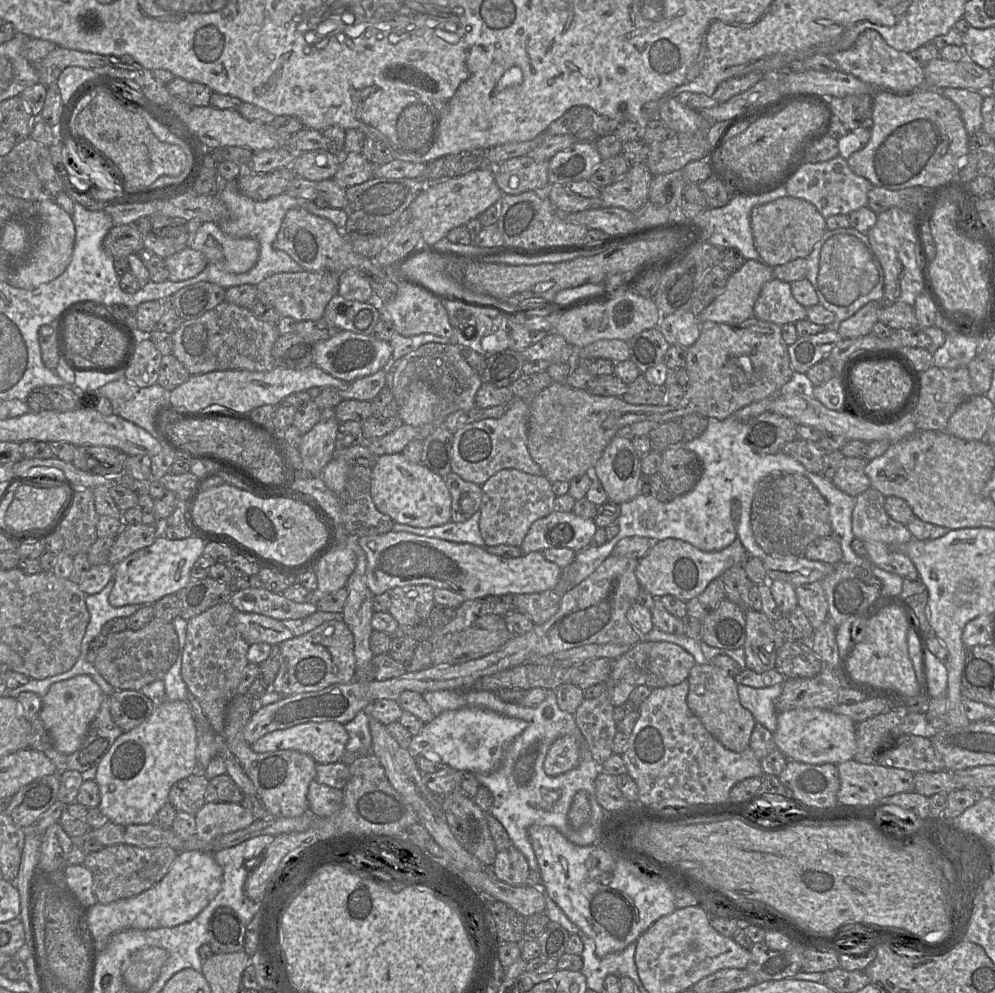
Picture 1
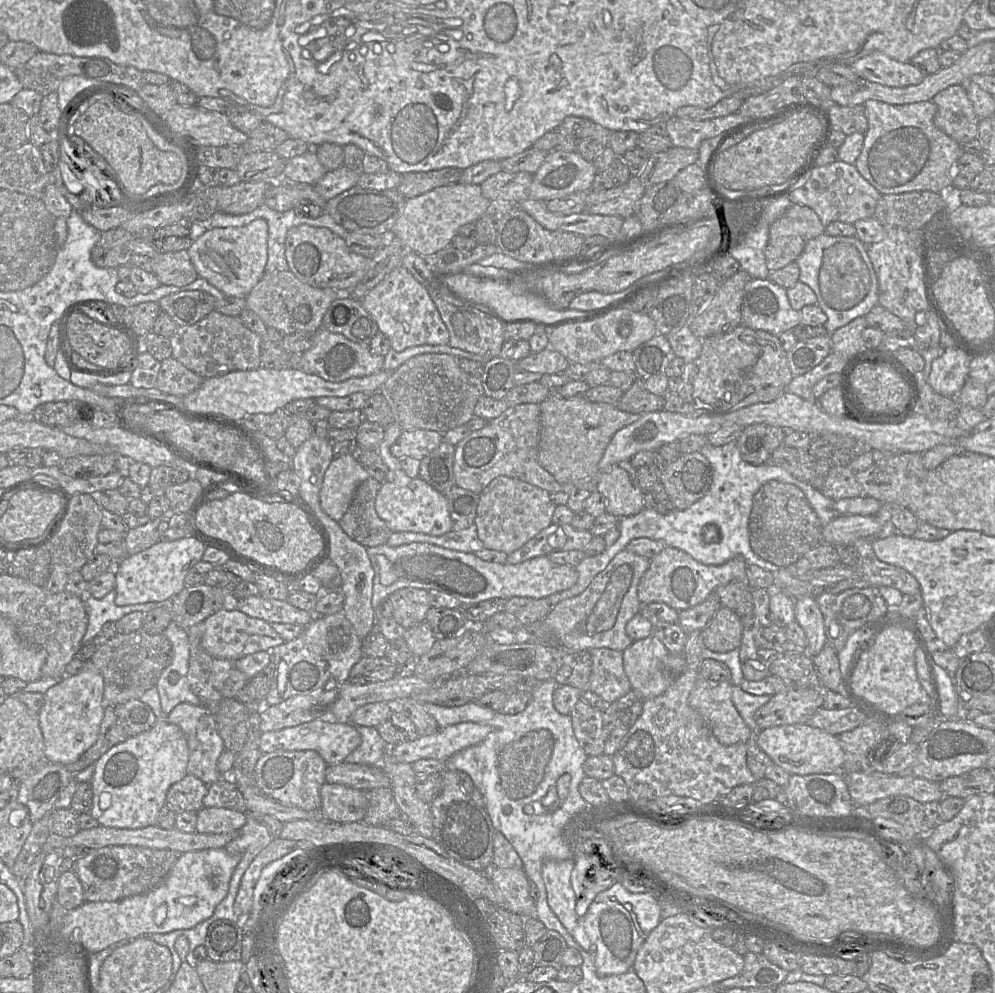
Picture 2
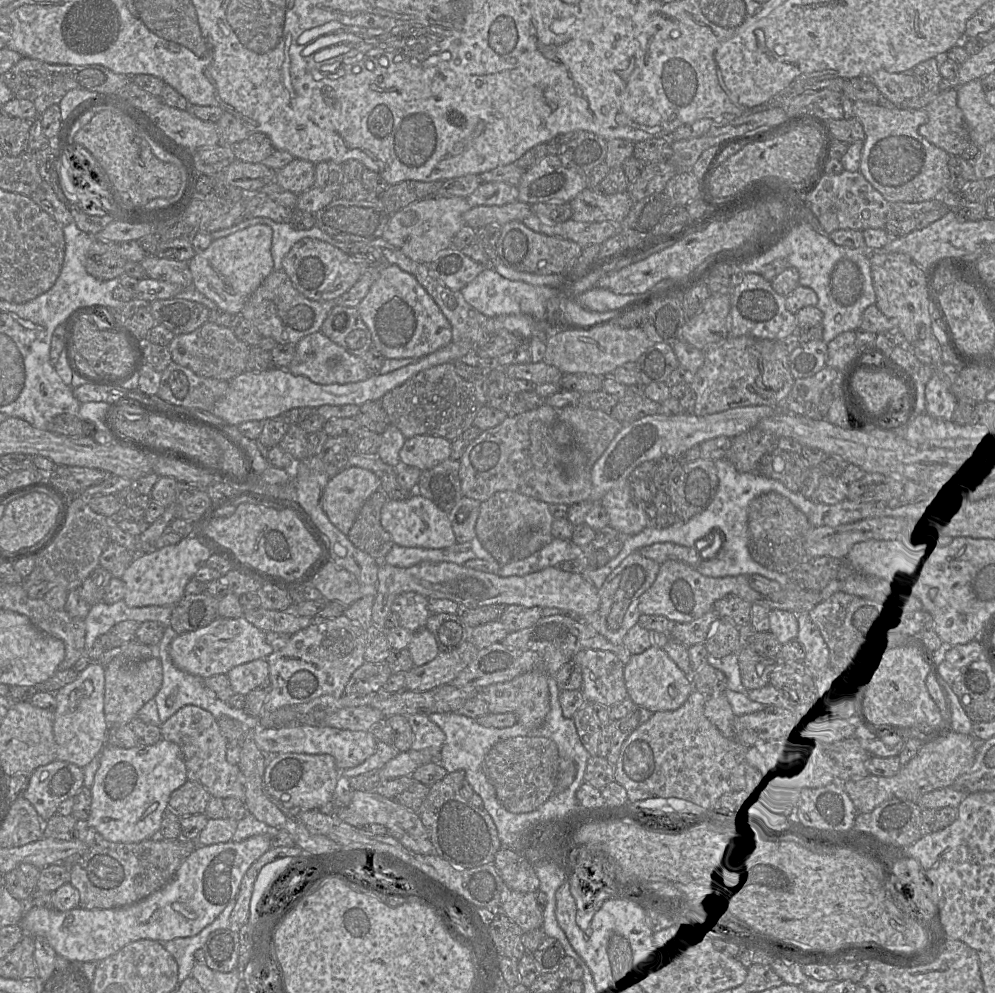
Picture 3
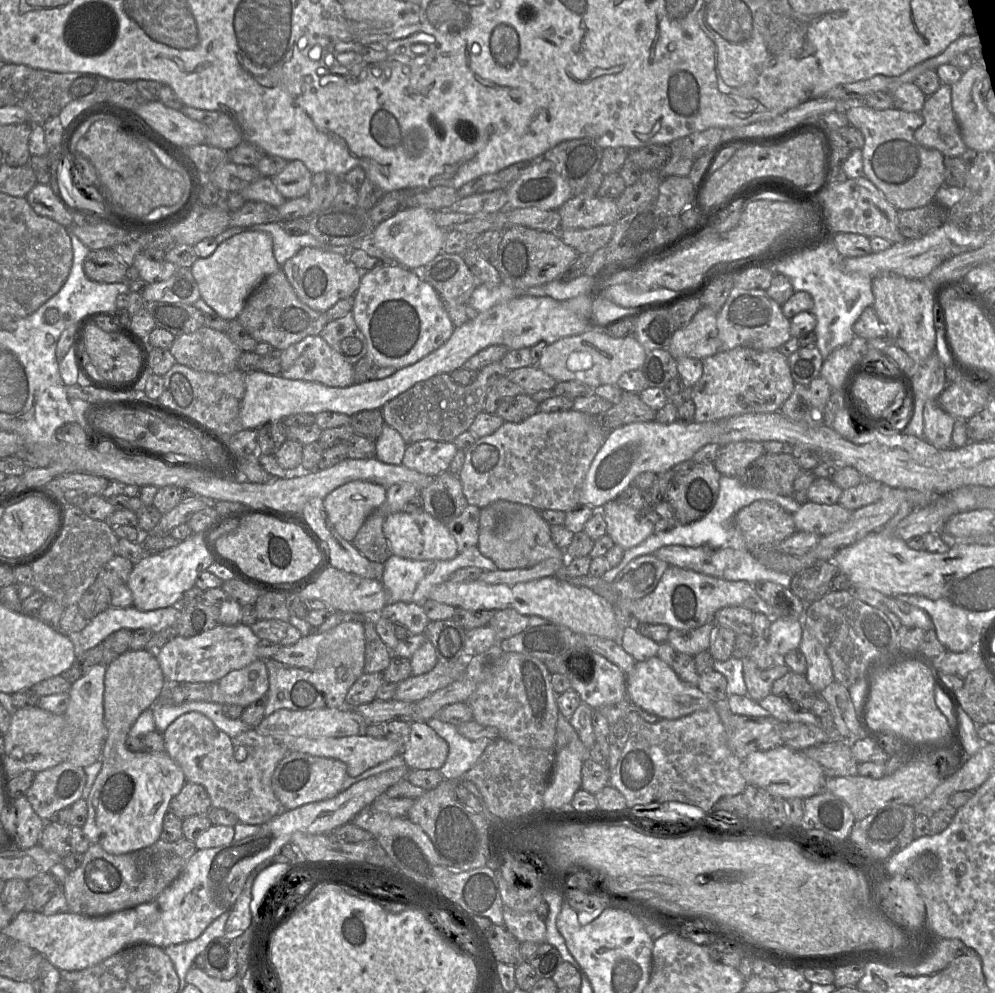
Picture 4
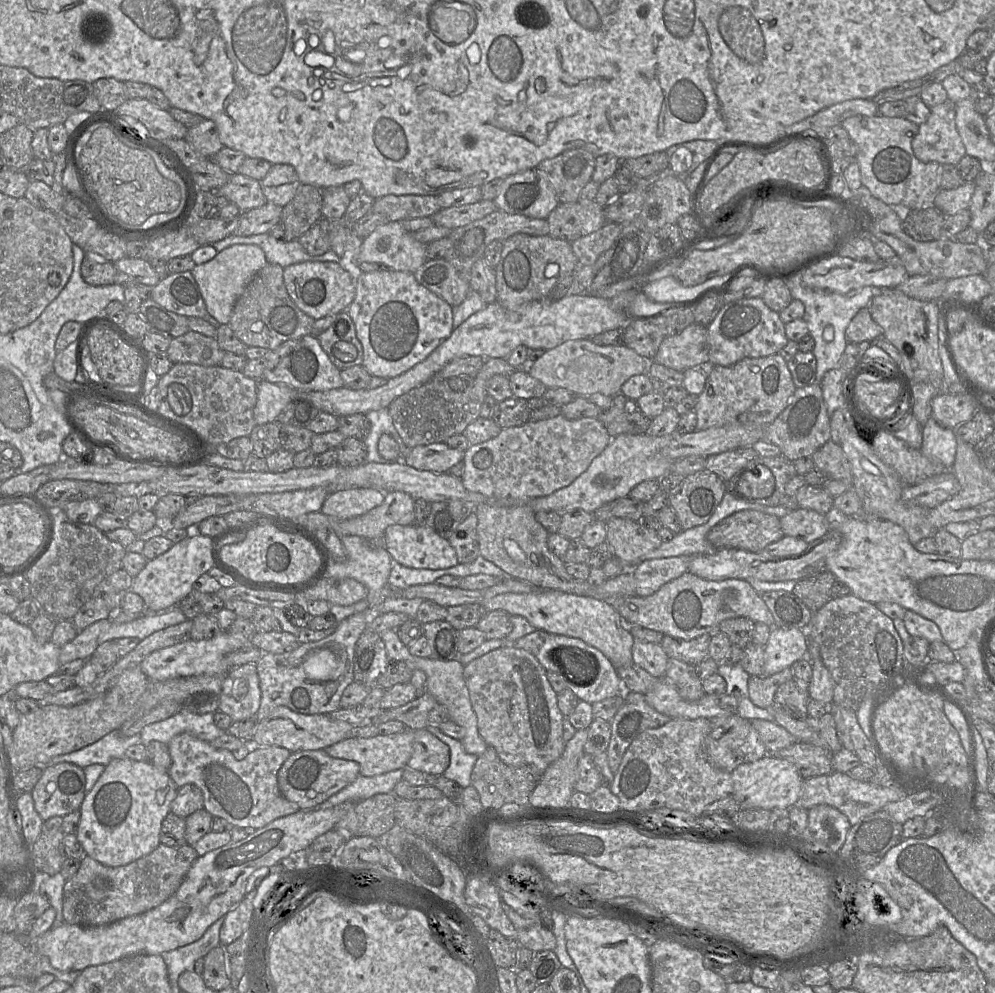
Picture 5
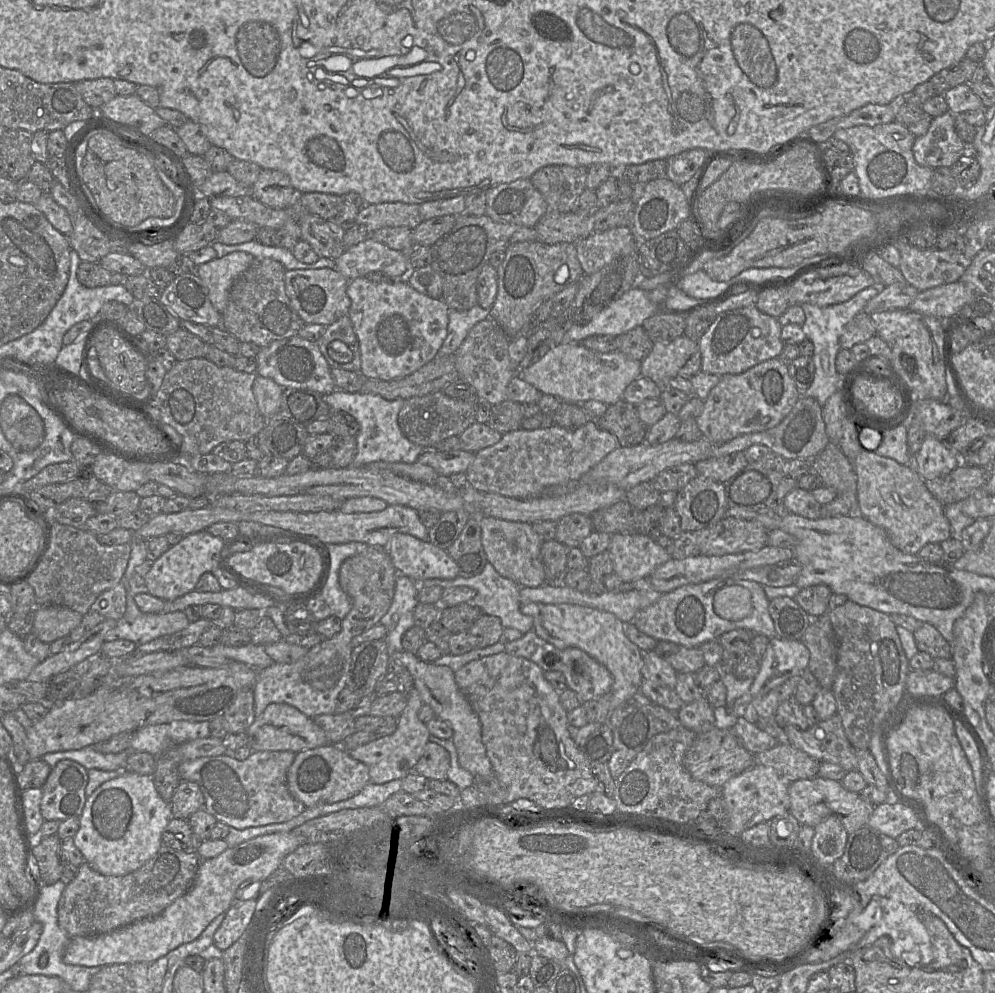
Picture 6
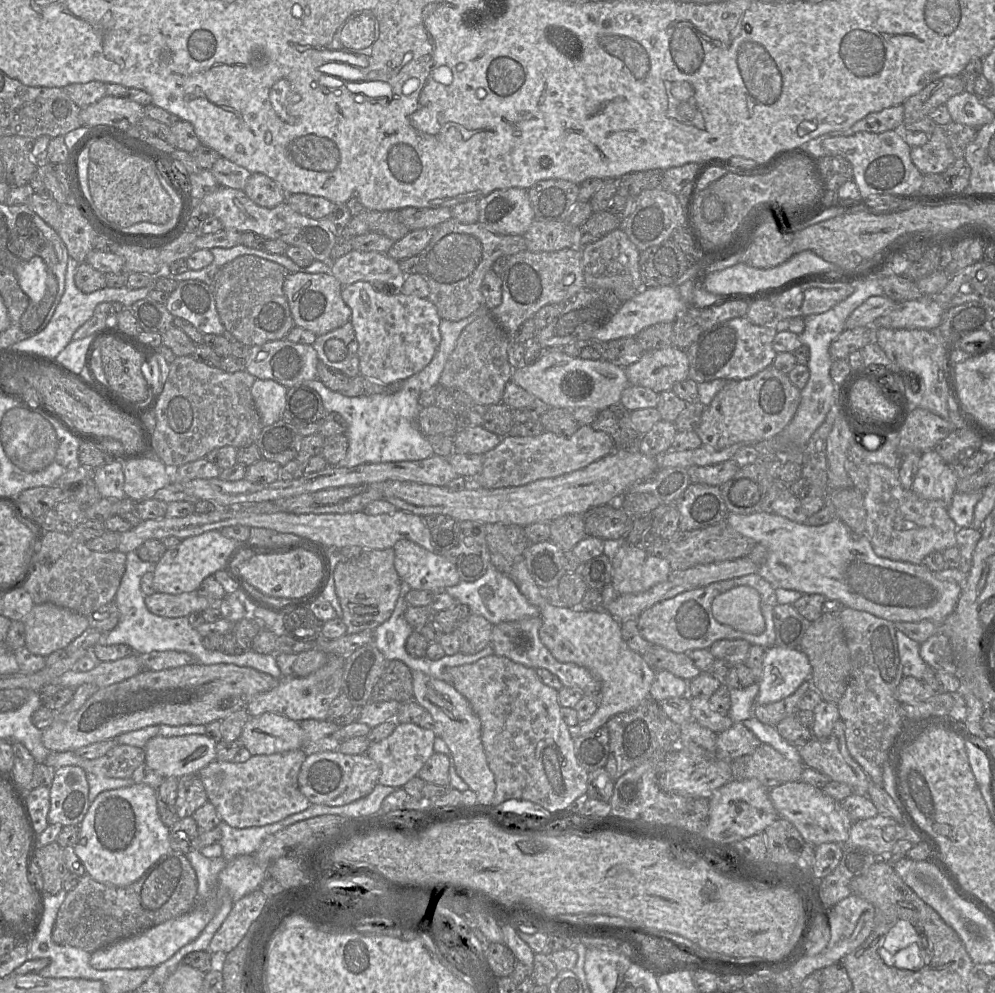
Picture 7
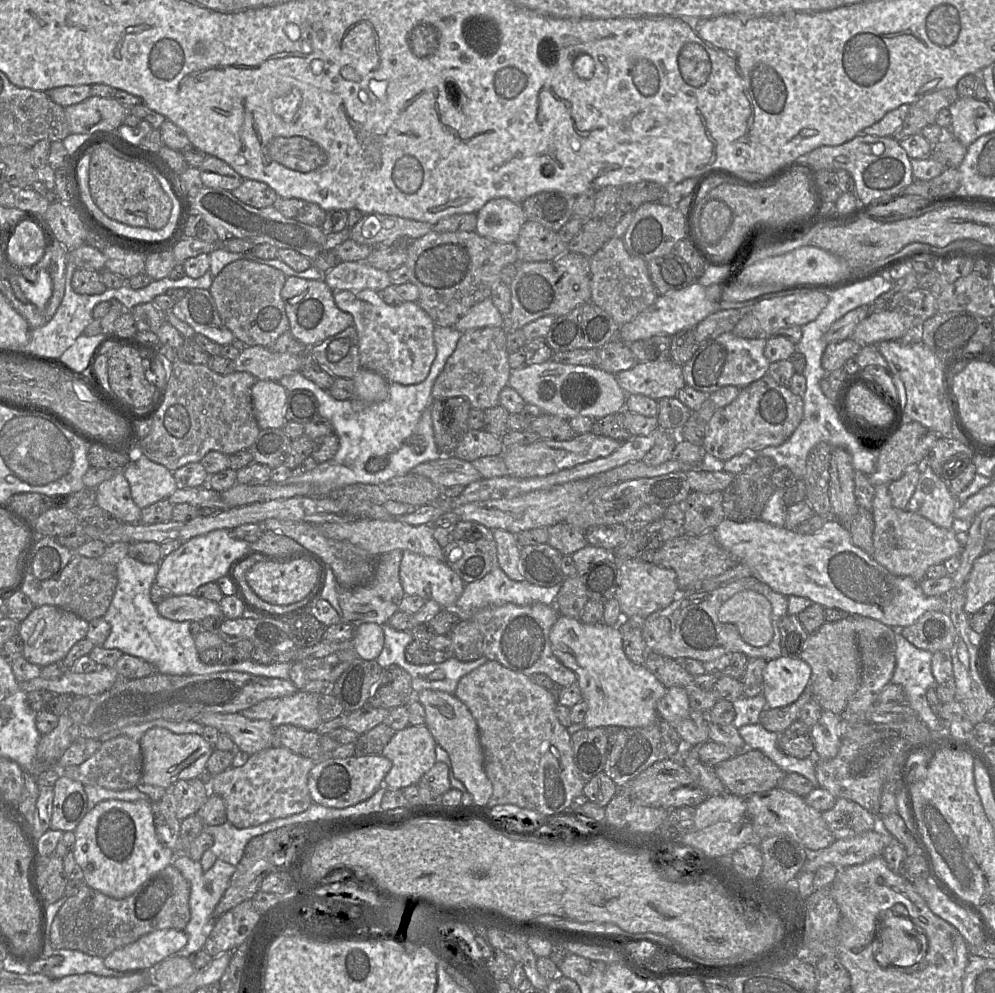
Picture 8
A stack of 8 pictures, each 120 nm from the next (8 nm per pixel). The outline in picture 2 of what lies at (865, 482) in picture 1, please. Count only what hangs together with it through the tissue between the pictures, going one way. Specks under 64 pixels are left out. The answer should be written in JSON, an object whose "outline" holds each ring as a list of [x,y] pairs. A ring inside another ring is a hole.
{"outline":[[[832,466],[821,492],[834,501],[863,495],[849,466]]]}

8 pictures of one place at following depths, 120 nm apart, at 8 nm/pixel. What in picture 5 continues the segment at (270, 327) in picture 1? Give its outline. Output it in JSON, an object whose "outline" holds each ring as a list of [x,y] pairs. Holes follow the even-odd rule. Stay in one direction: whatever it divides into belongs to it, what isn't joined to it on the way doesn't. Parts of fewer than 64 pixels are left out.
{"outline":[[[195,331],[173,338],[166,350],[173,364],[193,363],[202,366],[218,366],[224,356],[214,337],[208,337]]]}

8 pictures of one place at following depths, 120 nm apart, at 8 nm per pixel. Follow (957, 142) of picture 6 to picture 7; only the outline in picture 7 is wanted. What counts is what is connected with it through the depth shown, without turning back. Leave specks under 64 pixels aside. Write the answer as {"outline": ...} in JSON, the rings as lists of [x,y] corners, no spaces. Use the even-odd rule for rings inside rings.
{"outline":[[[938,124],[925,145],[911,148],[910,156],[923,175],[942,174],[956,160],[948,146],[945,129]]]}

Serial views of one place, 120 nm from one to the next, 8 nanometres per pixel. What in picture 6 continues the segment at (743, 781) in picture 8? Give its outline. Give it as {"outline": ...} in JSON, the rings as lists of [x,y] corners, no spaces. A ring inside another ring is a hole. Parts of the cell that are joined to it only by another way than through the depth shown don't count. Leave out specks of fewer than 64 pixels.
{"outline":[[[790,743],[755,754],[755,763],[776,769],[789,782],[817,776],[820,762]]]}

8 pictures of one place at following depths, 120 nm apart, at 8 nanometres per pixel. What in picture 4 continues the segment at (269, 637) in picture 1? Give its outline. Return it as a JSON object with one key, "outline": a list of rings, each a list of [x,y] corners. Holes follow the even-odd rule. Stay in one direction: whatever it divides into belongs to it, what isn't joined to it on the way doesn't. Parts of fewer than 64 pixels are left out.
{"outline":[[[238,623],[228,626],[218,624],[213,629],[193,637],[174,636],[155,652],[166,682],[171,683],[217,683],[233,670],[241,669],[257,660],[256,646],[259,638],[250,626]]]}

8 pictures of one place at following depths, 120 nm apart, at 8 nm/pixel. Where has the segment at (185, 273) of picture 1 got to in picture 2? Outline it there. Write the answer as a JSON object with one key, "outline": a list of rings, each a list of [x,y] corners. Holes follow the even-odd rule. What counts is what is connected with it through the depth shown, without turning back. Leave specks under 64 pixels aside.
{"outline":[[[186,250],[158,253],[152,258],[152,268],[163,285],[183,287],[199,278]]]}

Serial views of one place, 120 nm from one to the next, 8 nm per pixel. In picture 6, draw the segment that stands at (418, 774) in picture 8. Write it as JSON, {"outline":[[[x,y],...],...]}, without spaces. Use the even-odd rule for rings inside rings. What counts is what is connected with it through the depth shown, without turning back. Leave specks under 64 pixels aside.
{"outline":[[[413,688],[407,698],[407,706],[397,718],[397,729],[394,733],[347,750],[352,758],[369,767],[369,783],[384,784],[395,779],[403,779],[414,772],[414,766],[422,757],[425,746],[429,742],[430,733],[426,723],[418,717],[418,712],[424,702],[417,689]]]}

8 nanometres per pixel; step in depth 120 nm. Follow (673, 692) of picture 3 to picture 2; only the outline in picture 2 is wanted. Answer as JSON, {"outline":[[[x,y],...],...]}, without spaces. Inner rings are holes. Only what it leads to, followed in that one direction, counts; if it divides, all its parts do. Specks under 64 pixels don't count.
{"outline":[[[654,635],[633,641],[623,652],[624,672],[641,700],[647,700],[663,694],[673,681],[673,676],[665,668],[665,658],[669,654],[664,644]]]}

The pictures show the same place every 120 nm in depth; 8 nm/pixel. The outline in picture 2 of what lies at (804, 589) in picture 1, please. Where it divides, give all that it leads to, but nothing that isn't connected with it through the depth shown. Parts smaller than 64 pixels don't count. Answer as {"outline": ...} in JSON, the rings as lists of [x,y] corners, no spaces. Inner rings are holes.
{"outline":[[[801,597],[794,602],[795,620],[805,632],[808,640],[807,653],[817,655],[827,643],[823,615],[816,598]]]}

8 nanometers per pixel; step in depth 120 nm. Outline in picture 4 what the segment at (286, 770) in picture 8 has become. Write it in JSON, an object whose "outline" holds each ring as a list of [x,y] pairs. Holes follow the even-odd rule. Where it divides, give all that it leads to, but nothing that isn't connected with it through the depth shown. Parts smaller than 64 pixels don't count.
{"outline":[[[188,712],[174,720],[162,733],[165,751],[181,768],[186,782],[203,786],[214,808],[225,809],[237,816],[238,821],[248,825],[263,825],[283,811],[283,806],[272,789],[272,776],[278,763],[288,754],[280,743],[260,748],[248,748],[245,760],[238,762],[233,756],[233,743],[230,737],[219,730],[213,722],[199,712]]]}

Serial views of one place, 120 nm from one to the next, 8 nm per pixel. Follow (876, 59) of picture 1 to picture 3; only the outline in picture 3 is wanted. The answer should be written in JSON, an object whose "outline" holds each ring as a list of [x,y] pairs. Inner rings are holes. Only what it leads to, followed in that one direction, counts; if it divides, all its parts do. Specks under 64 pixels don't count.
{"outline":[[[878,70],[868,77],[881,93],[884,100],[899,107],[904,101],[920,96],[923,85],[911,72],[889,73]]]}

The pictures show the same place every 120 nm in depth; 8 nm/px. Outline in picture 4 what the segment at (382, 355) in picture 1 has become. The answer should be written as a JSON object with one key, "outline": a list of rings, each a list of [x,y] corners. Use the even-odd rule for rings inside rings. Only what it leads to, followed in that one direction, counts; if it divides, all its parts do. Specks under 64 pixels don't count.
{"outline":[[[320,335],[306,336],[281,352],[279,375],[283,378],[318,382],[330,387],[347,387],[355,383],[354,365],[331,348]]]}

